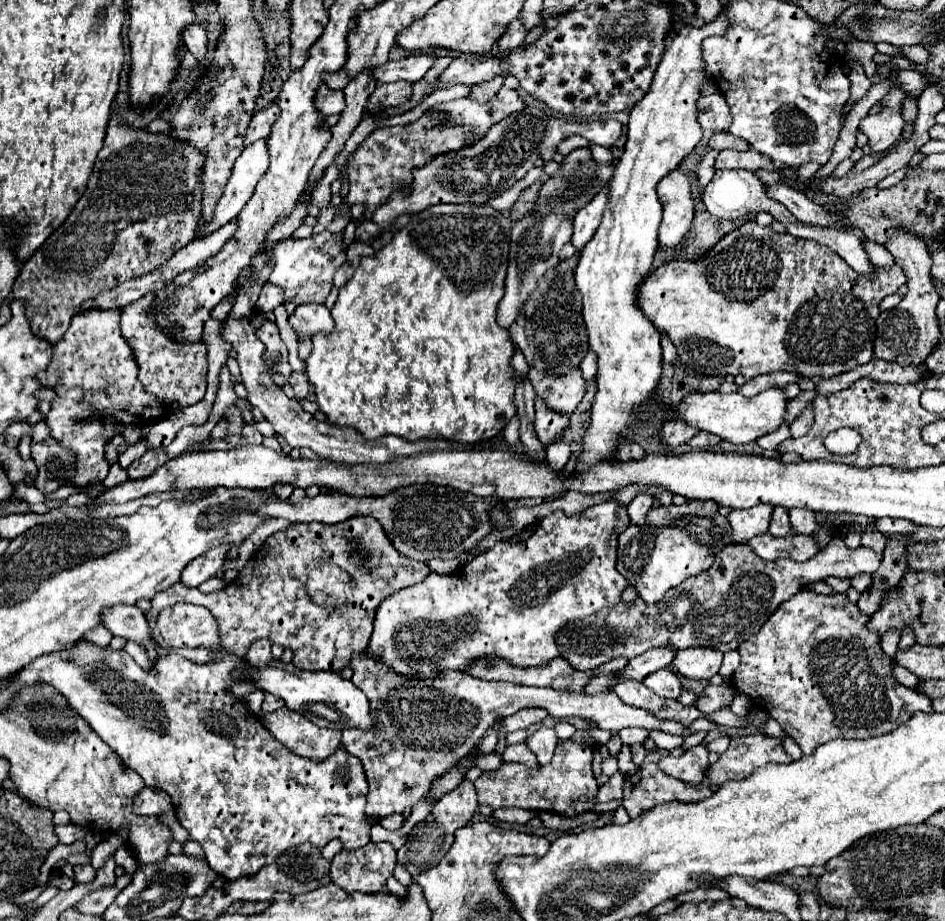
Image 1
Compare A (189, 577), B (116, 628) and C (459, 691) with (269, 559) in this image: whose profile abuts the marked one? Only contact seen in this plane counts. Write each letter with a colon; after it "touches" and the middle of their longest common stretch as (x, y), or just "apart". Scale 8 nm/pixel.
A: touches (187, 585)
B: touches (149, 627)
C: touches (353, 654)

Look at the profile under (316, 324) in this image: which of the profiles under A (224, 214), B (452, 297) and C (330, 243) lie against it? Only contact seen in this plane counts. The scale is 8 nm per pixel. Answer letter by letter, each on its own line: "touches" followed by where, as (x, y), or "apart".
A: apart
B: touches (331, 329)
C: touches (311, 302)

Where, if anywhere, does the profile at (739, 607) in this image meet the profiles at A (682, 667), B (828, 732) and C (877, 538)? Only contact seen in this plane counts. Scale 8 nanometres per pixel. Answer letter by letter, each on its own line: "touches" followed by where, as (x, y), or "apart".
A: touches (702, 647)
B: touches (771, 615)
C: touches (872, 549)

